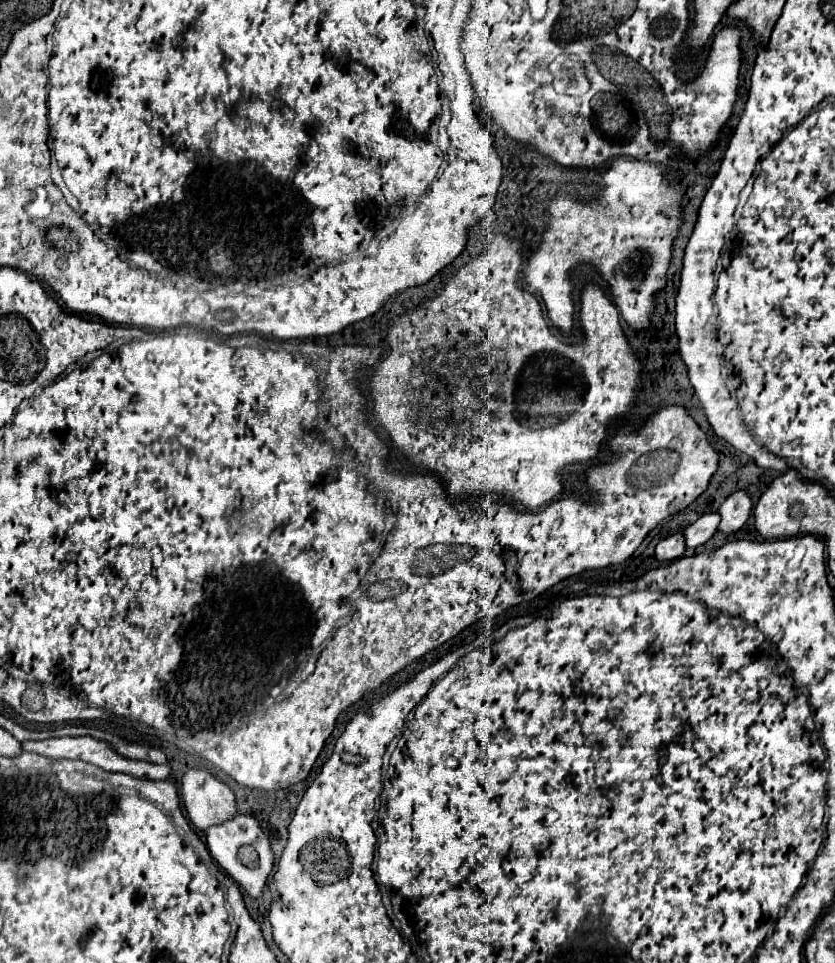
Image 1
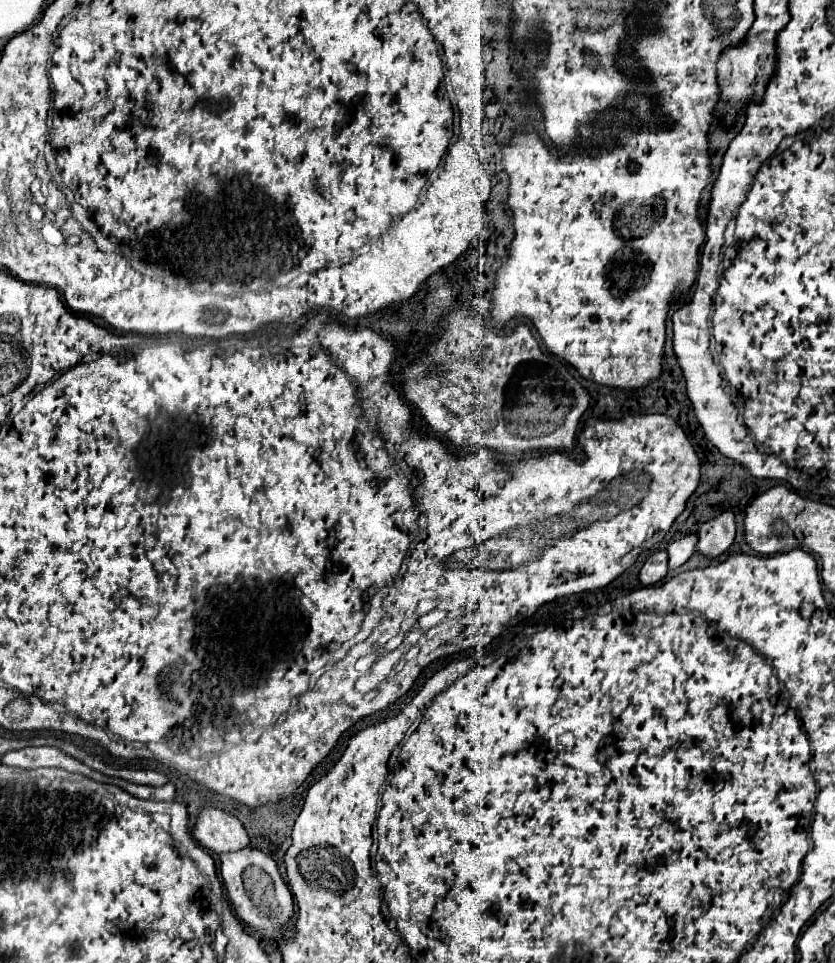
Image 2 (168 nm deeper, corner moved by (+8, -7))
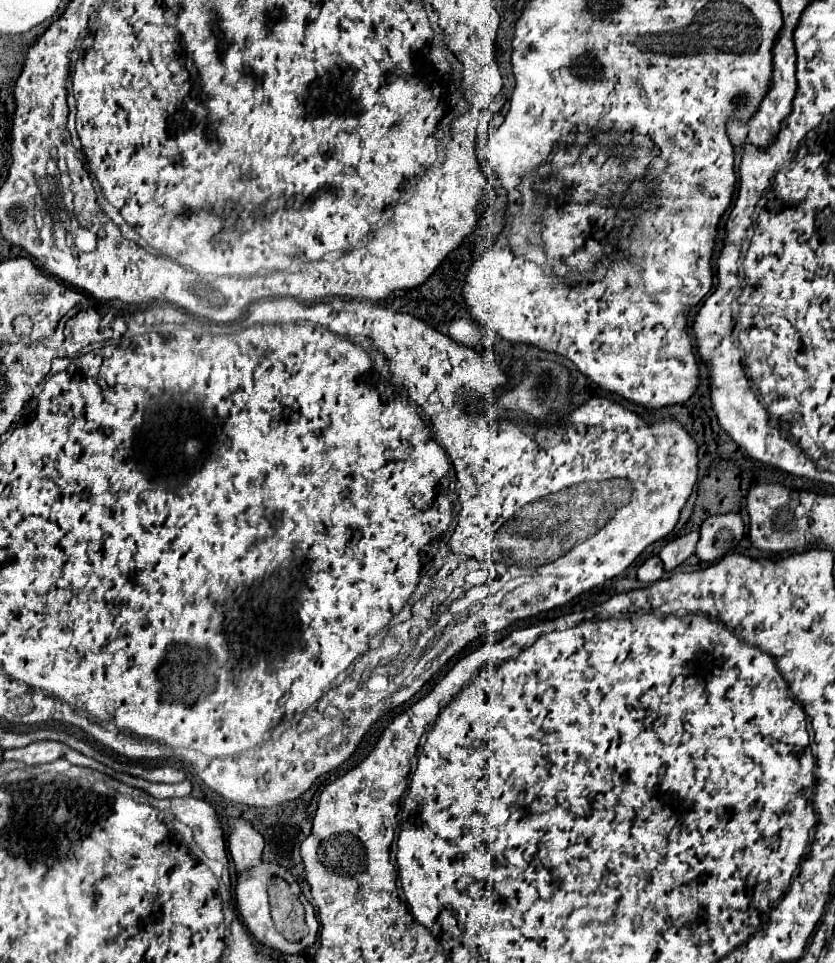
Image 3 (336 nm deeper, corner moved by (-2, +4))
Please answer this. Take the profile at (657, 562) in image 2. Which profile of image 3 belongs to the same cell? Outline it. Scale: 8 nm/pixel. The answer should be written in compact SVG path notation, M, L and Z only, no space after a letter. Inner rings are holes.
M652 555L648 561L644 561L644 565L638 569L638 579L644 583L654 583L656 579L660 579L664 575L664 567L658 555Z

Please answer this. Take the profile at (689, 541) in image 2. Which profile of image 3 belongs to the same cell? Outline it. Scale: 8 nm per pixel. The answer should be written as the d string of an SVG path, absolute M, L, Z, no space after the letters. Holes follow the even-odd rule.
M692 531L688 535L682 535L674 541L670 541L662 551L660 551L660 559L664 563L664 569L670 571L674 567L678 567L680 563L684 563L696 549L696 543L700 539L698 531Z

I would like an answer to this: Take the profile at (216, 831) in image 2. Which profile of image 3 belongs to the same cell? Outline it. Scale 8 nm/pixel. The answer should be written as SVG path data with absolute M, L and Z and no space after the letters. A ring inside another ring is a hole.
M242 817L232 819L230 835L228 835L230 855L236 863L236 871L244 871L262 859L264 839L262 835Z

